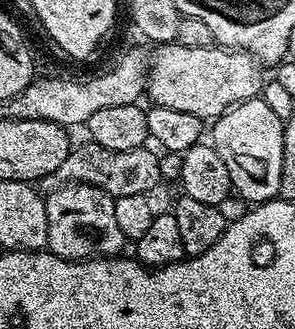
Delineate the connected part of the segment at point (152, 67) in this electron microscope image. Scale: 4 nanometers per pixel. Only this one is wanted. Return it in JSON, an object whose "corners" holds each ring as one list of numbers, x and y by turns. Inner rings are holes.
{"corners":[[176,42,163,44,152,53,149,61,149,75,147,77,147,96,153,99,156,106,167,106,171,110,183,110,187,114,195,114,202,122,212,121,222,116,228,108,242,104,245,100,252,100,260,93,263,83,262,65,254,60,248,52,238,52,231,48,214,46,203,50,191,50,191,46,183,46]]}

